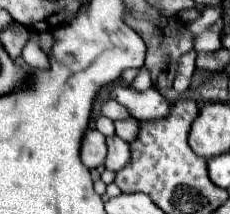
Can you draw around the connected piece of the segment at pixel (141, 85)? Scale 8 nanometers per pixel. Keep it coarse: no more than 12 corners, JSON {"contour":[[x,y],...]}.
{"contour":[[141,67],[131,87],[147,91],[151,87],[151,77],[147,67]]}

